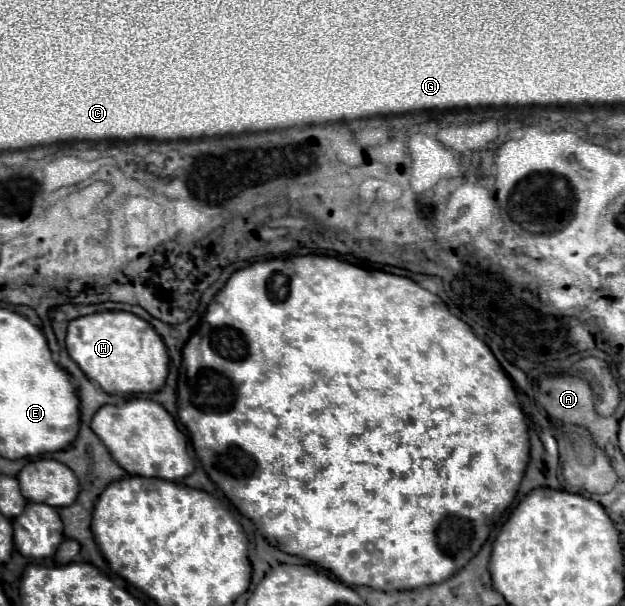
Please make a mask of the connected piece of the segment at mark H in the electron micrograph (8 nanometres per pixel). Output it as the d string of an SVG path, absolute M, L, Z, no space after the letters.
M96 312L68 324L66 348L82 372L108 394L158 392L168 376L168 350L158 332L130 312Z

